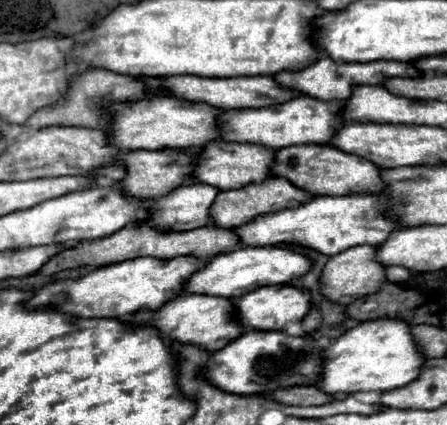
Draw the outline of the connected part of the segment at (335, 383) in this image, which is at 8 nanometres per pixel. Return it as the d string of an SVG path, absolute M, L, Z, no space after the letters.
M379 318L361 322L347 334L339 336L327 350L323 362L321 390L329 394L355 394L363 390L395 390L417 380L425 364L425 352L419 348L411 324L403 318Z

